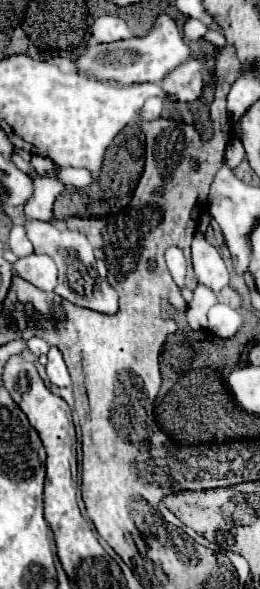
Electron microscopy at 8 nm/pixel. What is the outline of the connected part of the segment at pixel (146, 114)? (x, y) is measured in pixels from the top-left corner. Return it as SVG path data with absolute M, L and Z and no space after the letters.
M148 98L148 100L146 100L146 104L142 106L140 118L142 118L144 122L152 122L152 120L160 118L160 114L162 114L162 108L164 108L164 102L162 102L162 98Z

